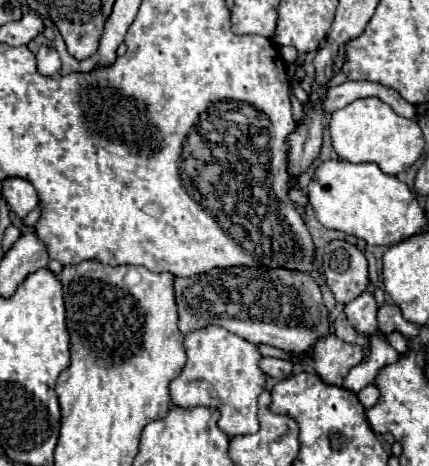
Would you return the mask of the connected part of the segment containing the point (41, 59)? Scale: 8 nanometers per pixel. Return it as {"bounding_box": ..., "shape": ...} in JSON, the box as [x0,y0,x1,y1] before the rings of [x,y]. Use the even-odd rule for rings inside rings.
{"bounding_box":[36,46,60,76],"shape":[[[42,46],[36,54],[36,60],[38,60],[38,72],[42,76],[56,76],[60,72],[60,56],[54,48]]]}

